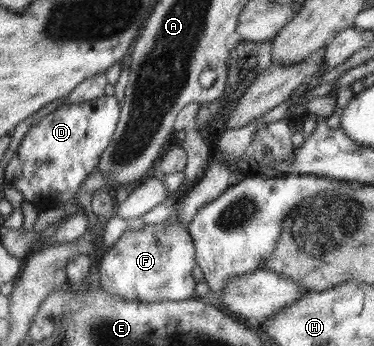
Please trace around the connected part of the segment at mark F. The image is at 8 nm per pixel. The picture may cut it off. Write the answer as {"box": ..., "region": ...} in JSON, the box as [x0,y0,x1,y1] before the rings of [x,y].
{"box":[98,217,197,302],"region":[[[170,217],[156,225],[144,225],[141,229],[127,228],[119,240],[105,252],[98,263],[100,288],[106,294],[124,297],[128,302],[180,302],[196,298],[196,280],[192,268],[197,266],[195,261],[195,246],[187,228],[184,228],[175,218]]]}

